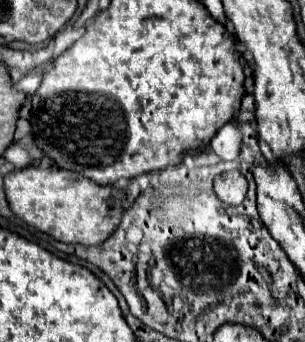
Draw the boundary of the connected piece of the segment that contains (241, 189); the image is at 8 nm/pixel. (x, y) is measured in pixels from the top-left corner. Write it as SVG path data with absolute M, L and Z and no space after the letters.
M238 170L224 172L224 174L220 174L220 176L214 178L214 192L216 192L216 196L218 196L224 204L238 206L238 204L242 204L244 198L246 198L248 182L246 182L246 178L244 178Z

